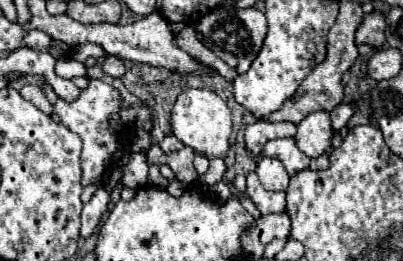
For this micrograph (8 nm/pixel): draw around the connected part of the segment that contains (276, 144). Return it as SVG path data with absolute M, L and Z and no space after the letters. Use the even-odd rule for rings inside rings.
M282 138L282 140L270 140L266 146L264 146L264 156L270 156L270 158L278 158L286 172L290 176L294 176L296 172L308 168L310 164L310 158L296 146L296 140L294 138Z

